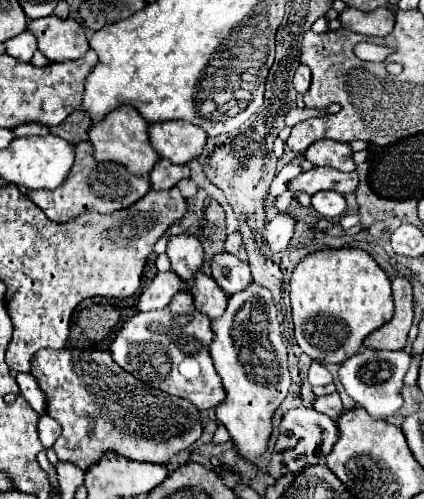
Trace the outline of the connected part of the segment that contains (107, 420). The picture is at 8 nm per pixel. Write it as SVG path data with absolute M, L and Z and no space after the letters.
M42 349L33 356L31 374L47 396L47 414L63 428L53 444L55 454L61 462L71 462L81 470L87 470L105 452L117 452L129 460L169 464L175 454L201 438L201 414L189 400L173 398L137 380L117 366L109 352Z

